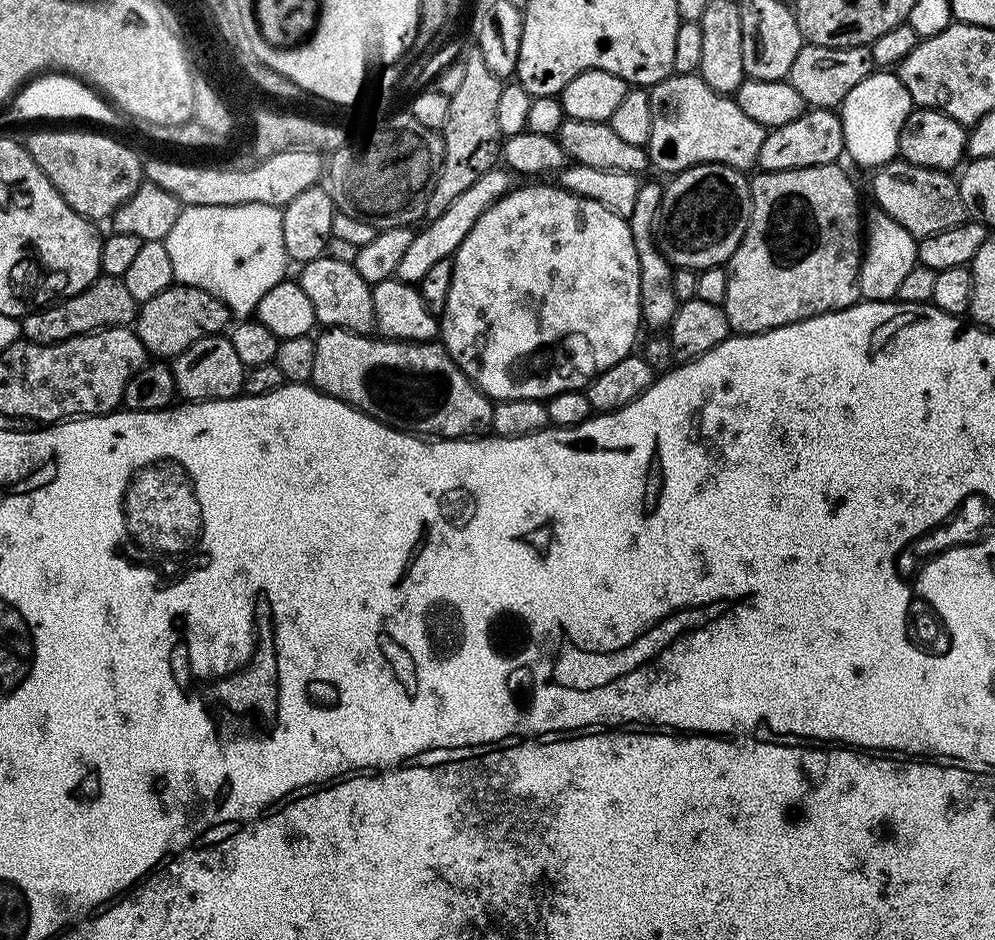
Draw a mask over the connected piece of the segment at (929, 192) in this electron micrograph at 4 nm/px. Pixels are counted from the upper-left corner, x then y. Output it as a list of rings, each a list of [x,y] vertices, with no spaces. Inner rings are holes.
[[[897,158],[875,169],[871,176],[875,207],[894,218],[894,222],[898,222],[898,226],[902,226],[912,236],[919,238],[942,234],[942,230],[950,230],[965,223],[960,185],[949,173],[930,170],[926,166],[914,166]]]

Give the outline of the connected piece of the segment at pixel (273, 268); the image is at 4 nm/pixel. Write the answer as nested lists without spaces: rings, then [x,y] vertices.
[[[239,204],[238,206],[184,206],[170,234],[163,239],[166,254],[170,254],[170,266],[174,266],[173,281],[178,284],[198,286],[228,307],[236,318],[253,315],[263,296],[274,290],[278,282],[285,279],[284,272],[290,267],[288,251],[282,238],[283,211],[266,204]]]

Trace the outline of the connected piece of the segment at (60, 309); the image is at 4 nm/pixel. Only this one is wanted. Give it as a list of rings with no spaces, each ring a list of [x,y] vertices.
[[[101,274],[93,284],[86,286],[86,290],[29,312],[20,320],[20,335],[35,344],[57,344],[75,336],[86,336],[89,332],[100,332],[104,328],[135,325],[137,311],[136,300],[130,290],[126,290],[123,279]]]

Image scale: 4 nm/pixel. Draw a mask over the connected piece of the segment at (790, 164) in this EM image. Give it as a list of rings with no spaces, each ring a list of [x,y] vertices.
[[[830,108],[805,110],[794,122],[765,131],[756,164],[766,172],[802,170],[806,166],[835,164],[845,155],[844,131],[839,115]]]

